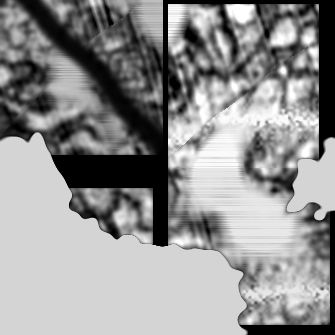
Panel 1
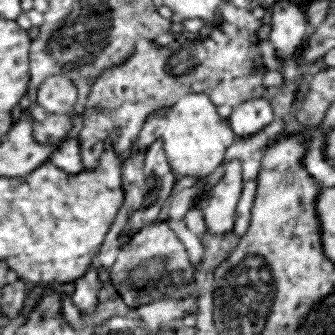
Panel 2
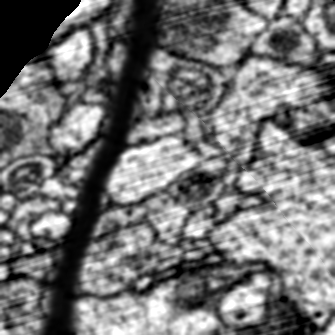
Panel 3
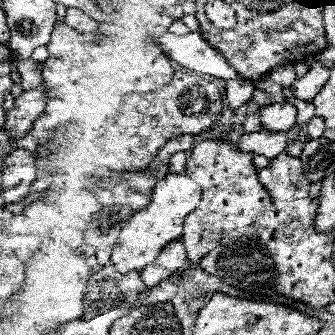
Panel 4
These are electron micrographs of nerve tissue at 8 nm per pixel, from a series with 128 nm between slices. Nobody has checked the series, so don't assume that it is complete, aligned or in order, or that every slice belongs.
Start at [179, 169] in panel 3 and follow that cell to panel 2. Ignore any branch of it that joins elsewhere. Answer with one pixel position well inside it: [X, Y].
[195, 136]

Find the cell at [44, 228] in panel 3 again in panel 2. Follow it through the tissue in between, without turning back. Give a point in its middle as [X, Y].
[256, 115]

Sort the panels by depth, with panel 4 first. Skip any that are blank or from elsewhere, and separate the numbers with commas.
4, 3, 1, 2

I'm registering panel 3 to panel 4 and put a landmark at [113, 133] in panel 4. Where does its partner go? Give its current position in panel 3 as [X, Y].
[143, 262]

